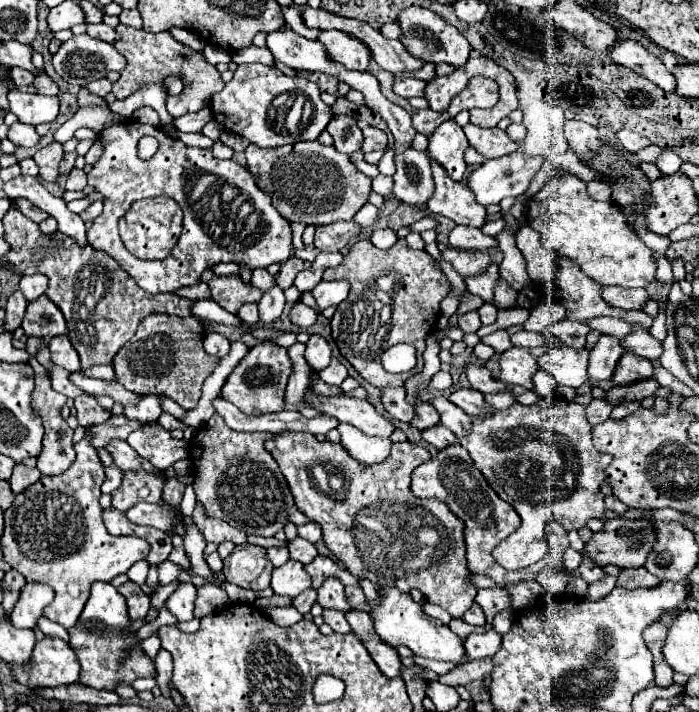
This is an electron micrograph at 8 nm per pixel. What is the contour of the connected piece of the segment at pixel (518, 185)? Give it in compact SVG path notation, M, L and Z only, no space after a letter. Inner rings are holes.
M522 149L510 153L508 157L498 157L498 159L488 159L484 165L480 165L476 171L470 173L468 177L468 187L474 191L476 201L484 207L492 205L492 203L500 203L504 197L516 197L520 193L524 193L530 185L530 181L534 179L534 175L538 173L538 169L546 163L544 157L528 157Z

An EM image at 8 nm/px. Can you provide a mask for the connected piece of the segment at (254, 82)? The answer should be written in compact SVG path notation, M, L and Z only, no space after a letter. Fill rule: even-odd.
M262 63L238 65L232 81L228 81L220 93L212 95L210 109L214 113L214 119L226 131L246 137L258 147L280 147L286 143L316 141L334 117L330 105L320 99L316 83L306 77L288 77L282 71L266 67ZM294 109L300 111L300 117L296 129L288 129L288 115Z

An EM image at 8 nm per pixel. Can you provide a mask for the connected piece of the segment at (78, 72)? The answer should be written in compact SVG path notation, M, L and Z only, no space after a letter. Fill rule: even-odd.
M74 35L62 43L58 53L52 57L52 63L64 81L80 87L106 77L110 71L122 71L126 67L124 57L112 43L92 39L88 35Z

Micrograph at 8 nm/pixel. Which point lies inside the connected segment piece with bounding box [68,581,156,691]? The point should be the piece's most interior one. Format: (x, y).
(109, 654)

